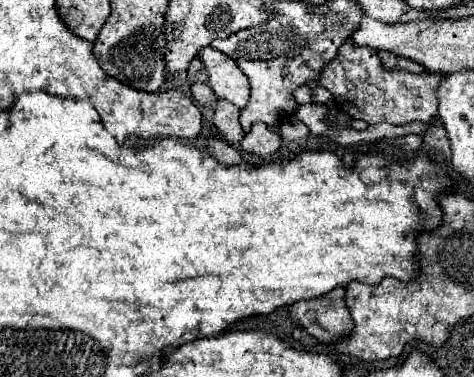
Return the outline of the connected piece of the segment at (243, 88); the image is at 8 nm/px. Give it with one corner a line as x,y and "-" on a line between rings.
212,46
202,48
200,58
208,70
210,88
214,94
238,108
244,108
250,98
250,82
246,74
236,66
236,62

